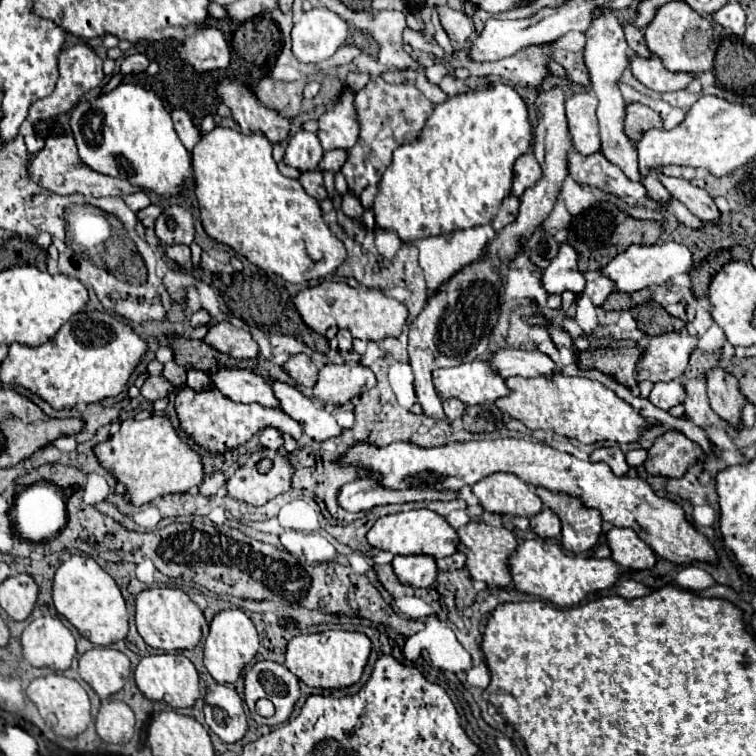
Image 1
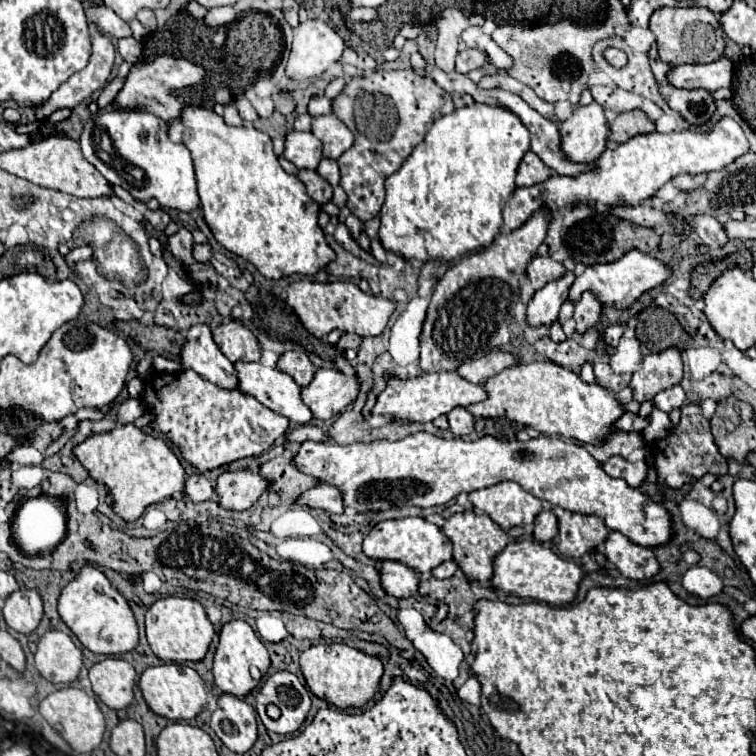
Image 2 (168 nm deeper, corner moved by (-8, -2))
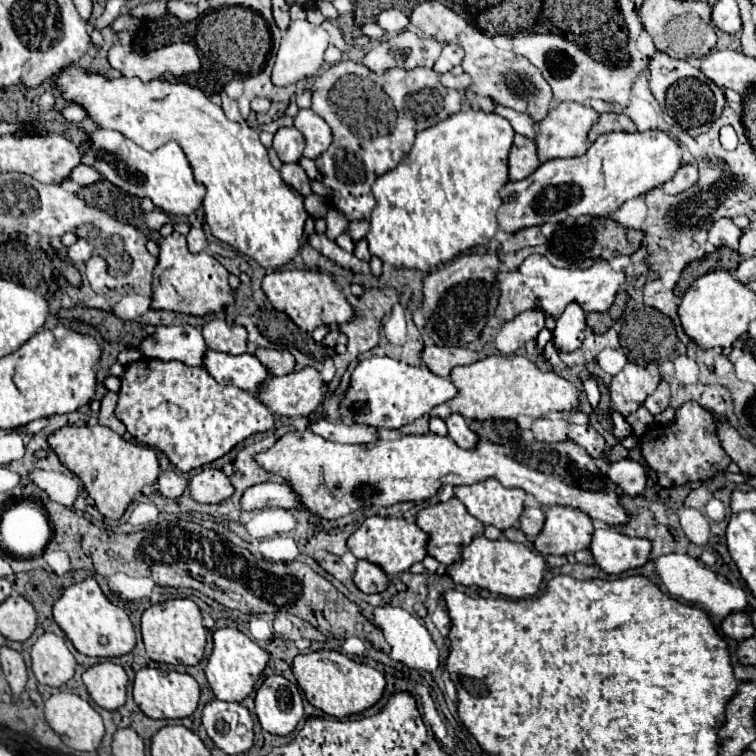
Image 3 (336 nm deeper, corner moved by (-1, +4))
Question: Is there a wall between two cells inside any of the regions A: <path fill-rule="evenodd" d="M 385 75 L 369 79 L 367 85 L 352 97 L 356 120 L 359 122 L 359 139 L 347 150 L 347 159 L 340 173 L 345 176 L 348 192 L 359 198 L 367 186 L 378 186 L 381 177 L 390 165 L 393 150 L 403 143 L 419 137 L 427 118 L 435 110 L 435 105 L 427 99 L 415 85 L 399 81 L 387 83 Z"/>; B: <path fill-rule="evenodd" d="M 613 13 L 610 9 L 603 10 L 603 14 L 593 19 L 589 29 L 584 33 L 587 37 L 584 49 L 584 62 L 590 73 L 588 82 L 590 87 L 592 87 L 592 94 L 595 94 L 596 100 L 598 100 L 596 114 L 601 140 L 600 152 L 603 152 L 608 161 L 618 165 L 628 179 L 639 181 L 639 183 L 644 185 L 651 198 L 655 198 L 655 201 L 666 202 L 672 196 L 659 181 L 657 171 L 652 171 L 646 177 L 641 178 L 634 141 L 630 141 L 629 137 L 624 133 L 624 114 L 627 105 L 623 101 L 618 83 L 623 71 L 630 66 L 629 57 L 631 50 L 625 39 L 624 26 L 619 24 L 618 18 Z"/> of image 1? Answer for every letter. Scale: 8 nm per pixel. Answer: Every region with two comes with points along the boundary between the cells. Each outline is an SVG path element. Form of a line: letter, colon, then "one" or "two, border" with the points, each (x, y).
A: one
B: one

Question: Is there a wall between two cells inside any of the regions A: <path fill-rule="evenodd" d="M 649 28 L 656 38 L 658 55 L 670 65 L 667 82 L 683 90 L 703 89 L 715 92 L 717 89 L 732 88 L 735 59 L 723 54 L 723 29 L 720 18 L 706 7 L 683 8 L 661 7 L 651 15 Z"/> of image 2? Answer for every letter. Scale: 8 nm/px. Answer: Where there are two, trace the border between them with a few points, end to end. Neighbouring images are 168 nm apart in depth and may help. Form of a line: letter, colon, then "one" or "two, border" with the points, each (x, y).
A: two, border (724, 55), (711, 62), (683, 63), (670, 66)

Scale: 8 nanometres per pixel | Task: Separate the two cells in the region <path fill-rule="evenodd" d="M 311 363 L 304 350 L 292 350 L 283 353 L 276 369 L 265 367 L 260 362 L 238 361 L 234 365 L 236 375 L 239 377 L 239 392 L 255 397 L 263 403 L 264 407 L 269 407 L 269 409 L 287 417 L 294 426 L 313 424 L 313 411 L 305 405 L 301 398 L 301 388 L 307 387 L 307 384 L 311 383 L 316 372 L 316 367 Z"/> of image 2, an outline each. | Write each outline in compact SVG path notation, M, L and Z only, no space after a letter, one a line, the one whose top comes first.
M292 350L281 355L276 368L290 375L302 388L307 387L315 375L316 367L311 363L304 350Z
M243 362L234 363L236 375L239 377L239 392L251 395L259 402L263 403L264 407L269 407L273 411L280 413L289 419L294 426L303 426L314 423L313 411L305 405L301 398L301 387L295 383L294 379L271 367L265 367L260 362Z

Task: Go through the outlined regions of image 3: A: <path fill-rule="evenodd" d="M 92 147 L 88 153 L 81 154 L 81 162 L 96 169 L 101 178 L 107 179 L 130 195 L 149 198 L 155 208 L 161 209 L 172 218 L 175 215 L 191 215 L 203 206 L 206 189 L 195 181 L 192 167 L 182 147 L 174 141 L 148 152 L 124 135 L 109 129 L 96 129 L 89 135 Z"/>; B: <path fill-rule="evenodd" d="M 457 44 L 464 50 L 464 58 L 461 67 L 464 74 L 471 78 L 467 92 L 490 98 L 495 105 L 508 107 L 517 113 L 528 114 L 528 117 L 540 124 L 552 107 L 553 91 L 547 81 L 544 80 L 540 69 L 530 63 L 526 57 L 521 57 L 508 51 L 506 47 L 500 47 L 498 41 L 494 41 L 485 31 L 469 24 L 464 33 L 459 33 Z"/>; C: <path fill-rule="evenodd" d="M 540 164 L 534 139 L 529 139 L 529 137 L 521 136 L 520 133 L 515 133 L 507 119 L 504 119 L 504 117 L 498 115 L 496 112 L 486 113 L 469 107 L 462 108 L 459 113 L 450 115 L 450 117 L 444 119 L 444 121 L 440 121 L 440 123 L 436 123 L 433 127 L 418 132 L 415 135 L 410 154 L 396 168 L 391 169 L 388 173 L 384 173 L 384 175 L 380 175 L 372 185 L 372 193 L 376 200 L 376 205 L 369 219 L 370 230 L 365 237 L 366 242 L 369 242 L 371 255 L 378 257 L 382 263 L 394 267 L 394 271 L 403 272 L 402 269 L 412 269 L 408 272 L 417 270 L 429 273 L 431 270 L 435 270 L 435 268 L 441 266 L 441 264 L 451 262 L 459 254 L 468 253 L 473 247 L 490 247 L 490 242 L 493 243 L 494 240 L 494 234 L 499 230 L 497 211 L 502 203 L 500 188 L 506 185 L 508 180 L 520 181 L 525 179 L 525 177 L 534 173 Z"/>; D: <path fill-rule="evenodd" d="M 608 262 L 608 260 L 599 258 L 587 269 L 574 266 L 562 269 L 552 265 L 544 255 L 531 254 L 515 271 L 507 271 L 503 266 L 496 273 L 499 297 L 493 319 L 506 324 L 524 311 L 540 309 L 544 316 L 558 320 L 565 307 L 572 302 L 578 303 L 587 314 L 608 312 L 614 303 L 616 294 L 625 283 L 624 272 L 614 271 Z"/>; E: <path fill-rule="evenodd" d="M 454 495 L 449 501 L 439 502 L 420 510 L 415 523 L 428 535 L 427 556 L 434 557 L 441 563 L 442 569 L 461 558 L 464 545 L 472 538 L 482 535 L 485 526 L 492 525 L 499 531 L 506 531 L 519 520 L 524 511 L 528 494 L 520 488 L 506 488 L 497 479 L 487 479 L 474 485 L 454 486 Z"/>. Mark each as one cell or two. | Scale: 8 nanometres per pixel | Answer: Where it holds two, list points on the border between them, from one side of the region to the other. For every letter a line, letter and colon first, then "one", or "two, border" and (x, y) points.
A: one
B: one
C: two, border (515, 133), (508, 154), (507, 167), (509, 179)
D: one
E: two, border (455, 495), (465, 508), (484, 526)

